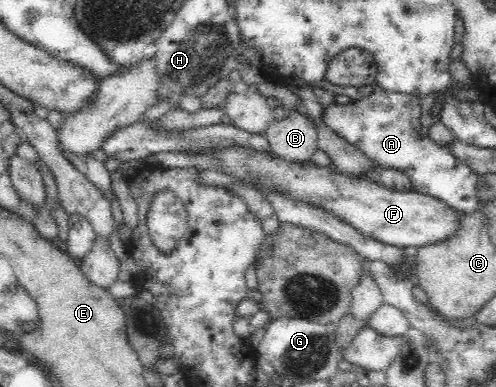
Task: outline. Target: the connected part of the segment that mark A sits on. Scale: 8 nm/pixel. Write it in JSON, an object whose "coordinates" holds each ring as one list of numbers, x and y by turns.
{"coordinates":[[375,89,369,96,348,104,329,104,321,110,321,121,341,138,356,146,381,169,398,168,408,175,411,190,427,194,443,201,445,205,471,213,477,208,477,180,479,175,465,162,436,144,430,137,421,136,421,106,419,97,413,94,399,94]]}

